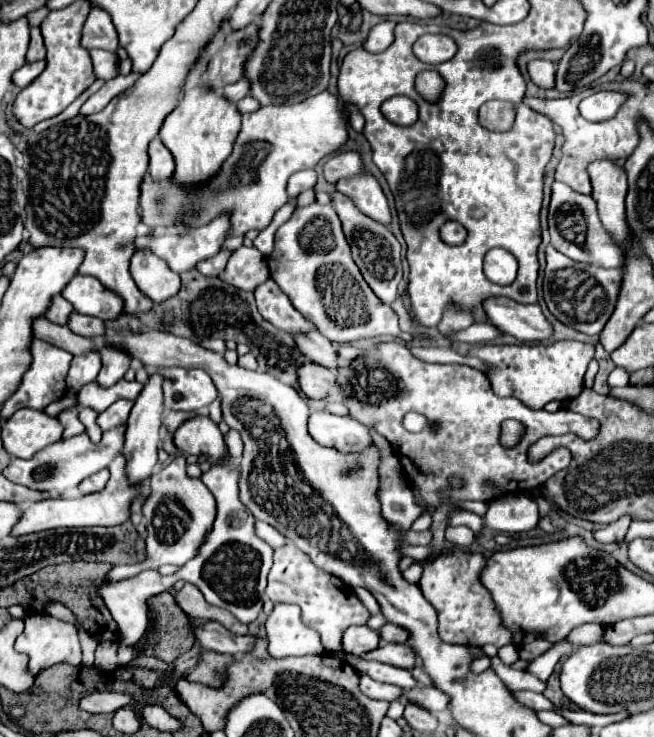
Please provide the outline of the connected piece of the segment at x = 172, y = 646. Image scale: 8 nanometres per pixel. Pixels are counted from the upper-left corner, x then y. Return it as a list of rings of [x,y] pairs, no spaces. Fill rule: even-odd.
[[[169,592],[153,596],[149,600],[149,608],[157,612],[157,638],[143,650],[145,656],[135,658],[133,664],[169,670],[169,664],[165,662],[173,662],[179,654],[187,652],[195,642],[191,622]],[[157,658],[163,662],[159,662]]]

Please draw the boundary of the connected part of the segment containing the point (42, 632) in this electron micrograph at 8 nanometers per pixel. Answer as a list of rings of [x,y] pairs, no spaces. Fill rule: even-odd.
[[[33,614],[33,616],[25,618],[25,630],[19,634],[19,638],[15,642],[15,650],[25,652],[29,656],[27,672],[31,676],[37,676],[39,672],[43,672],[45,668],[49,668],[57,662],[69,662],[73,666],[81,664],[81,648],[79,648],[79,638],[77,638],[75,626],[67,624],[63,620],[45,616],[45,614]]]

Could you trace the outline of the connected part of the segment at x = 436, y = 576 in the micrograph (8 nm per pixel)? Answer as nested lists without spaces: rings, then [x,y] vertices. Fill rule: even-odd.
[[[465,548],[449,550],[425,562],[419,588],[423,590],[431,606],[437,610],[439,636],[443,642],[463,644],[463,646],[495,644],[497,648],[513,644],[511,630],[503,626],[489,590],[481,584],[481,572],[485,568],[485,562],[487,558],[483,554]]]

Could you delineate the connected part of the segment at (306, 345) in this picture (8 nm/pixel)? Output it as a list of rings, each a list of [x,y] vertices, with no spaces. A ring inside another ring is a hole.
[[[305,334],[305,338],[295,338],[297,346],[301,346],[301,352],[315,364],[337,368],[337,346],[331,344],[325,336],[317,334]]]

